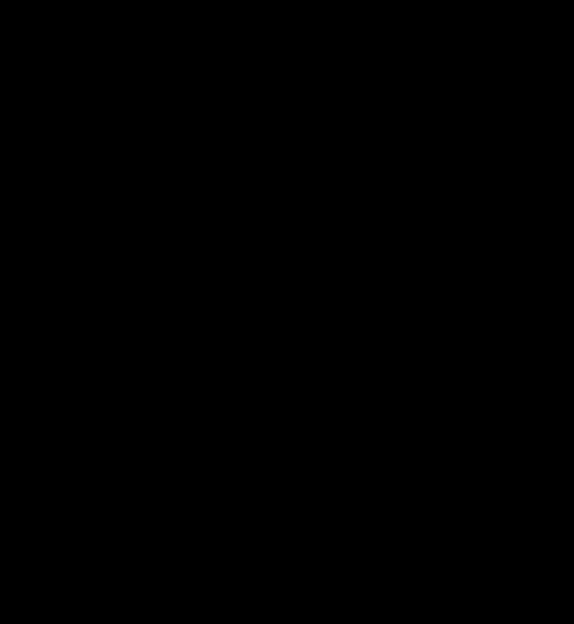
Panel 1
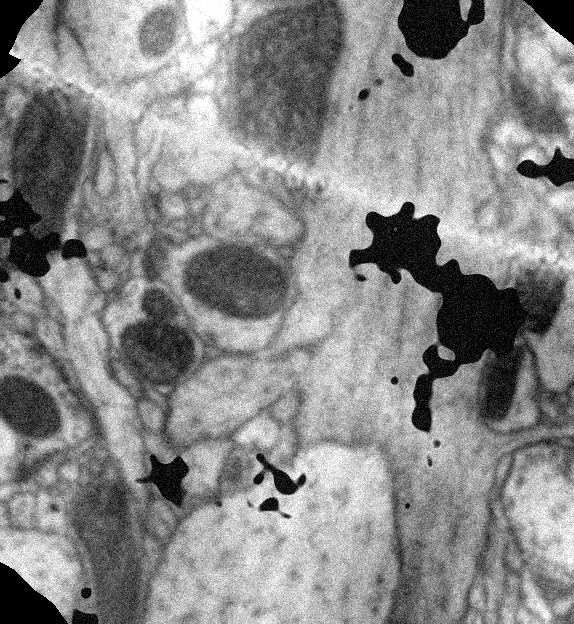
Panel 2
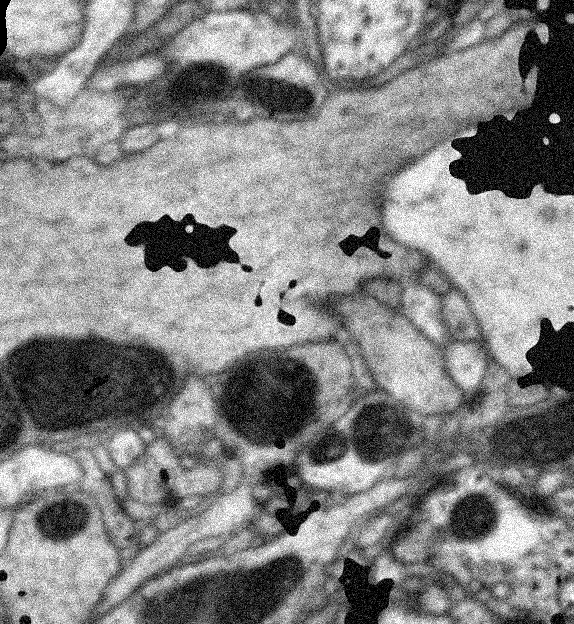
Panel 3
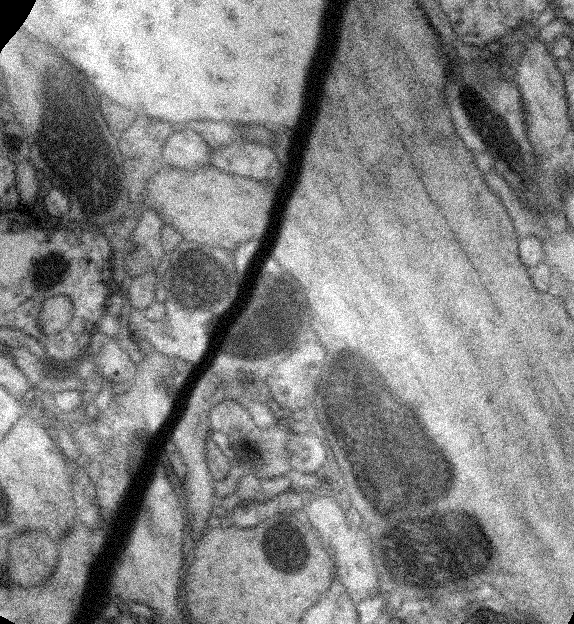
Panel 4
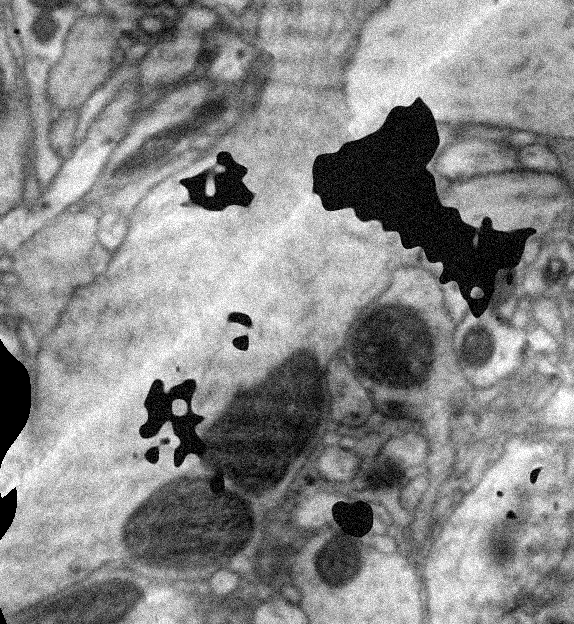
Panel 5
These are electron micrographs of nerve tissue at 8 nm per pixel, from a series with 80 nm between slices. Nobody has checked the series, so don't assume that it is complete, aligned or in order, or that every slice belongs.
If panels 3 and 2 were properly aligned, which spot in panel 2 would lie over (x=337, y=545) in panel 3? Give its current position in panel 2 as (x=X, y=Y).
(x=50, y=285)

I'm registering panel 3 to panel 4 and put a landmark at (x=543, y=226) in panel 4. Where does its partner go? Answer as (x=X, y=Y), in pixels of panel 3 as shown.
(x=161, y=106)

